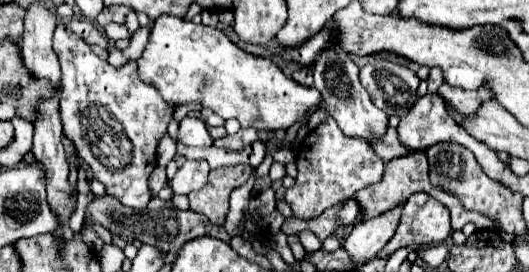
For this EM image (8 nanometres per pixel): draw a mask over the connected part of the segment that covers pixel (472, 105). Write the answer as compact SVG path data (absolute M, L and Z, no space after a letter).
M441 84L439 96L461 116L471 116L479 110L479 106L483 102L495 100L493 92L485 90L485 86L481 86L481 90L461 90L461 88L453 88L449 84Z

